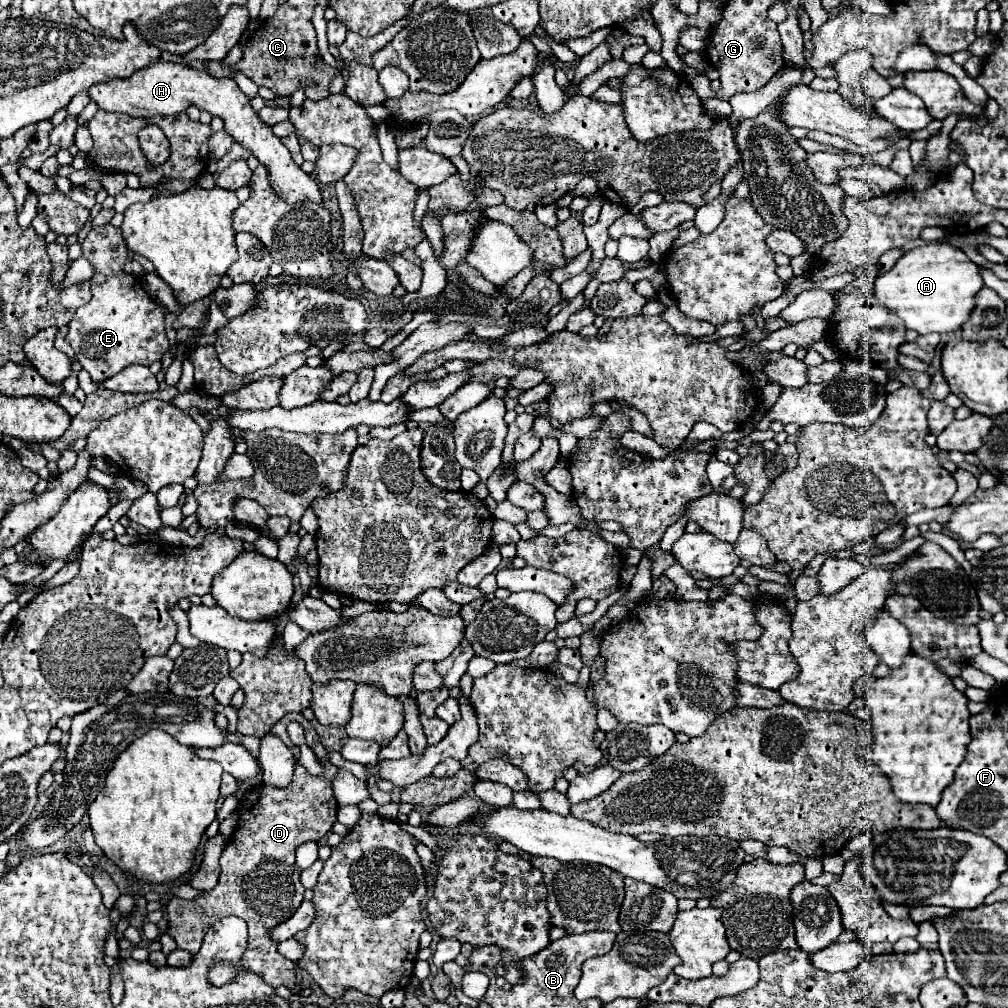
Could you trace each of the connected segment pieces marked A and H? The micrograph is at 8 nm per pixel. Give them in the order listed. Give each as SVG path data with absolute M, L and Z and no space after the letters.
M950 244L918 246L898 258L892 270L876 278L876 298L896 312L908 324L908 330L918 334L950 334L958 332L968 322L976 302L976 294L984 288L980 268L960 250Z
M154 62L148 68L132 74L128 80L110 80L104 84L96 84L88 92L92 96L92 102L96 102L98 108L106 112L124 112L130 116L152 118L156 114L176 116L186 112L190 106L196 106L210 116L218 116L224 120L224 130L234 138L234 142L248 148L252 156L256 156L256 160L268 168L274 194L278 194L288 204L322 202L320 186L306 172L302 172L300 166L294 164L288 148L280 142L280 138L274 136L272 128L262 122L262 118L250 106L250 100L242 94L232 78L212 78L206 70L194 70L186 64Z

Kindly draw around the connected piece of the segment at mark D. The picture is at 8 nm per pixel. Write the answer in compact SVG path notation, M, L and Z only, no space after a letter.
M300 712L286 714L272 726L272 734L280 736L294 756L299 758L300 750L292 744L286 732L286 724L290 720L296 720L304 726L306 744L308 748L312 748L318 762L324 766L324 772L320 776L312 776L304 766L298 764L293 780L286 788L260 784L244 794L236 808L238 824L234 828L234 834L230 836L232 840L224 848L220 858L222 872L218 886L190 902L172 898L168 902L168 932L176 940L180 950L196 954L212 922L222 920L226 916L238 916L248 924L248 948L240 960L242 968L258 974L272 988L286 986L292 994L298 994L294 962L278 954L278 942L270 938L270 930L288 920L304 900L304 886L300 882L302 870L296 866L294 852L300 844L308 840L322 840L332 830L338 810L332 792L332 778L336 776L338 768L328 762L326 748L320 744L314 726Z

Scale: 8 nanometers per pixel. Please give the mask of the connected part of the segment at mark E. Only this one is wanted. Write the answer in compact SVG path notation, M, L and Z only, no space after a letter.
M112 224L92 228L82 242L82 250L96 266L96 274L90 280L92 300L76 310L70 322L70 332L66 334L80 366L90 372L94 382L104 382L130 364L150 366L152 362L162 360L164 352L170 348L164 328L164 314L168 308L156 304L142 288L140 280L122 270L128 262L128 246L122 230Z

